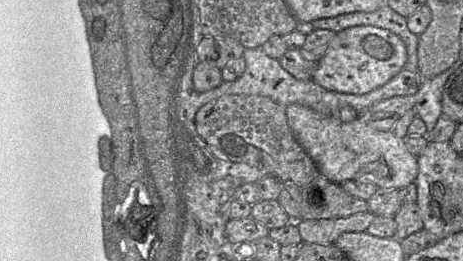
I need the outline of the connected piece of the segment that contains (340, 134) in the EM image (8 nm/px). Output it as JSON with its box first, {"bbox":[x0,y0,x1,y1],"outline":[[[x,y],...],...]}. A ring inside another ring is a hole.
{"bbox":[286,103,418,189],"outline":[[[292,103],[286,107],[286,116],[287,116],[288,125],[295,139],[304,148],[304,150],[310,156],[310,158],[314,161],[316,167],[318,168],[319,173],[324,175],[331,182],[341,184],[346,180],[358,180],[360,182],[374,183],[375,185],[377,185],[377,187],[397,188],[397,189],[403,188],[412,182],[415,183],[416,177],[418,175],[417,156],[410,153],[410,151],[408,150],[405,144],[404,139],[396,137],[391,131],[378,131],[370,127],[369,124],[367,123],[367,114],[361,114],[351,122],[342,122],[337,117],[322,117],[308,107],[305,107],[297,103]]]}

